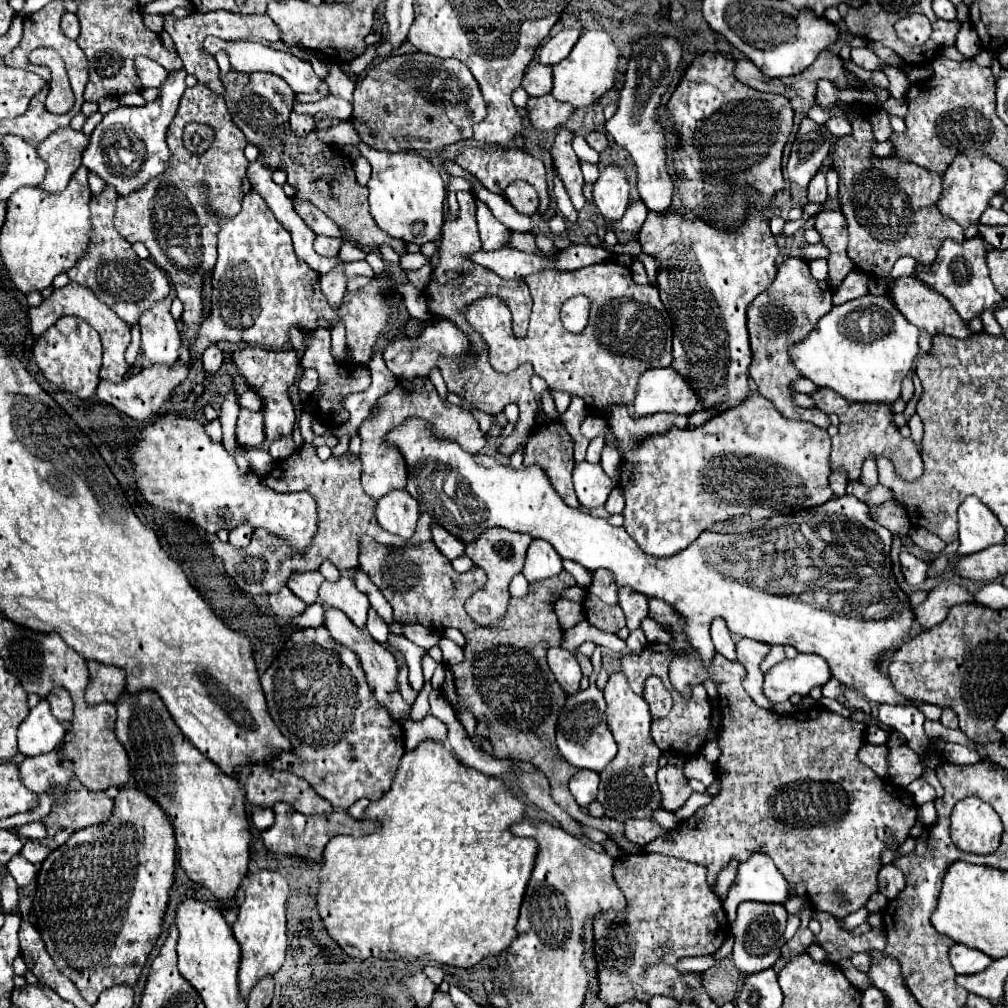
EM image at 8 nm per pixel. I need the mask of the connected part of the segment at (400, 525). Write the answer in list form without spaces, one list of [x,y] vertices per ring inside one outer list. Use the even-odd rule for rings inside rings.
[[[393,490],[377,502],[377,522],[391,534],[411,540],[415,534],[419,506],[407,490]]]

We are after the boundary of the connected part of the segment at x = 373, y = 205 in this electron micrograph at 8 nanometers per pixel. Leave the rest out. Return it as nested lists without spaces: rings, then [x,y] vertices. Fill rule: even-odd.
[[[341,120],[339,126],[333,128],[315,128],[317,136],[325,140],[327,144],[337,144],[339,146],[355,146],[361,156],[365,156],[371,166],[373,174],[367,184],[369,188],[369,212],[377,226],[387,232],[389,236],[401,238],[405,242],[415,242],[415,244],[425,244],[425,242],[437,242],[441,238],[441,226],[443,226],[443,200],[445,200],[445,182],[427,162],[425,158],[417,158],[415,154],[399,152],[399,154],[381,154],[367,146],[355,132],[353,122]]]

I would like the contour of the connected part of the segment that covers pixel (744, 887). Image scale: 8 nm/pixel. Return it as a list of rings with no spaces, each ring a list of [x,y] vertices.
[[[753,854],[747,862],[739,864],[735,882],[727,892],[723,908],[729,922],[733,922],[737,906],[745,900],[783,904],[787,898],[789,898],[789,882],[777,870],[773,860],[765,854]]]

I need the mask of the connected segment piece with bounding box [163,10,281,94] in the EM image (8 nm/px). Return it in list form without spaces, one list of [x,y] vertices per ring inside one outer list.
[[[217,10],[217,12],[207,12],[207,14],[199,14],[193,12],[187,18],[177,20],[171,12],[163,14],[165,16],[165,30],[171,34],[175,46],[177,46],[177,54],[183,60],[183,68],[187,74],[193,74],[199,82],[207,82],[207,86],[217,92],[223,94],[223,84],[219,80],[219,66],[215,66],[215,58],[209,56],[203,50],[203,40],[209,34],[220,34],[221,39],[228,40],[257,40],[257,42],[279,42],[281,40],[281,32],[277,32],[277,24],[273,24],[273,20],[267,14],[255,14],[255,16],[239,16],[233,12],[225,12],[225,10]]]

